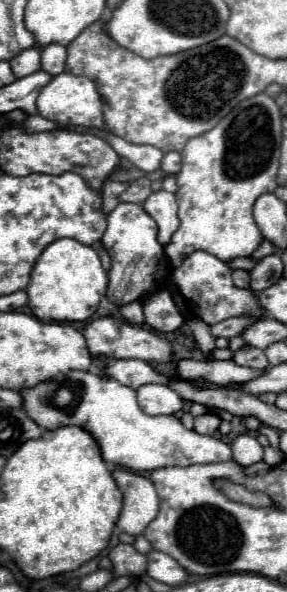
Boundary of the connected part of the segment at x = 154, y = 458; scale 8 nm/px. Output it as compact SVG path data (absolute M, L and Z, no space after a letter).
M71 371L63 377L63 381L71 383L71 391L75 395L71 409L59 409L53 405L53 395L61 387L61 383L55 379L21 391L25 413L47 431L69 425L89 431L97 439L103 459L109 463L127 467L131 471L155 471L159 467L187 467L231 459L231 447L221 439L189 431L181 425L179 419L171 415L145 415L137 405L135 391L131 387L119 385L111 377L101 377L95 371Z

